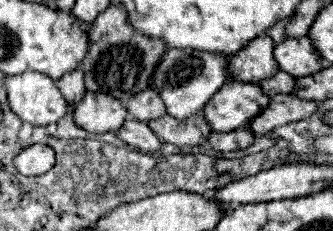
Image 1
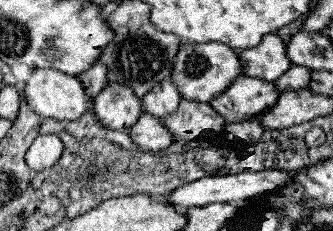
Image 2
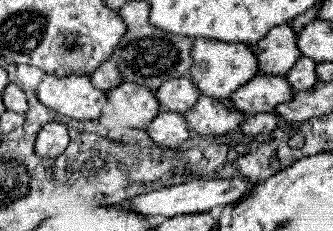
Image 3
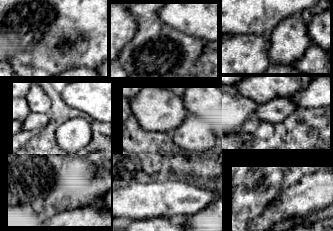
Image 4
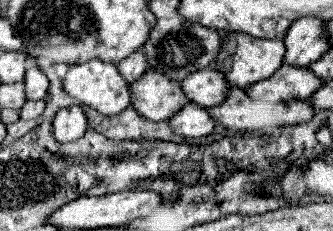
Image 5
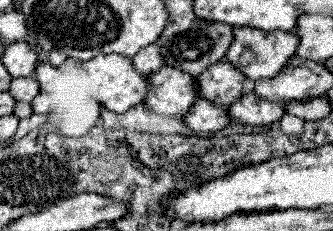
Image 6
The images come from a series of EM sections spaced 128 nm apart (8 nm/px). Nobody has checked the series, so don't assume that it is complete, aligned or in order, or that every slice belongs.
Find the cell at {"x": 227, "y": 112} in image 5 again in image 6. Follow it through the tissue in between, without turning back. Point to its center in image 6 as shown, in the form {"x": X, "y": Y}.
{"x": 253, "y": 110}

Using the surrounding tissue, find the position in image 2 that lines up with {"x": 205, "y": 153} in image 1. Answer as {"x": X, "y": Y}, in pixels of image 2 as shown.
{"x": 204, "y": 149}

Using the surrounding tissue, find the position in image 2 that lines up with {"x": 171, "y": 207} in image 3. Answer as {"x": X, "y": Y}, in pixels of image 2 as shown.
{"x": 169, "y": 204}

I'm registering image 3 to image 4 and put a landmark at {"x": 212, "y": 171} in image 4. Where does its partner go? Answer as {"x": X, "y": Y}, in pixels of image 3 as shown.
{"x": 209, "y": 170}

